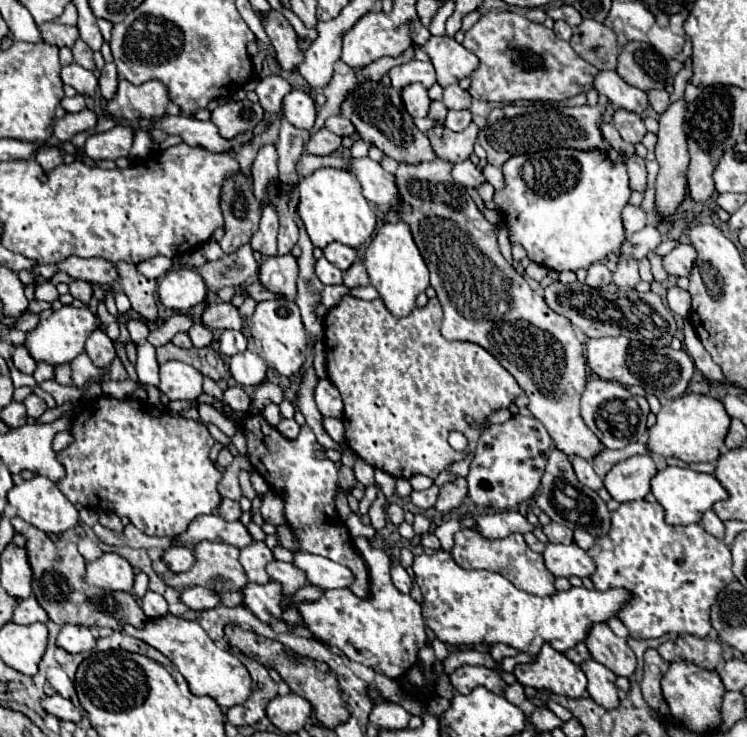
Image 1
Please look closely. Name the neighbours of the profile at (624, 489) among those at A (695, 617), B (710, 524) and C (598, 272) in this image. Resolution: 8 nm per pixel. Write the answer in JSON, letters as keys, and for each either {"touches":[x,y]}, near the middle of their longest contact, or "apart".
{"A":{"touches":[632,500]},"B":"apart","C":"apart"}

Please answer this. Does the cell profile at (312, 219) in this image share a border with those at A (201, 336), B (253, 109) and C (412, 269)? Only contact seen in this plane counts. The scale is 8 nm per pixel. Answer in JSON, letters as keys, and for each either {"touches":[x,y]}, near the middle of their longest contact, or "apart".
{"A":"apart","B":"apart","C":{"touches":[371,237]}}

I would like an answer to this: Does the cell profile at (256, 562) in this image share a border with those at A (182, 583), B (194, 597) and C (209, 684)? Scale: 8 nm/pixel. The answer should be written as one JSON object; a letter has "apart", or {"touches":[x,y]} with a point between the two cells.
{"A":{"touches":[242,567]},"B":"apart","C":"apart"}

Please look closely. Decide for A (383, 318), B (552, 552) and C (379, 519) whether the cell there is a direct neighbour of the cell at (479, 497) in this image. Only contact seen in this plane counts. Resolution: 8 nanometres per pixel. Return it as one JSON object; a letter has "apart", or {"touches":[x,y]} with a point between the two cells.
{"A":{"touches":[477,440]},"B":"apart","C":"apart"}

